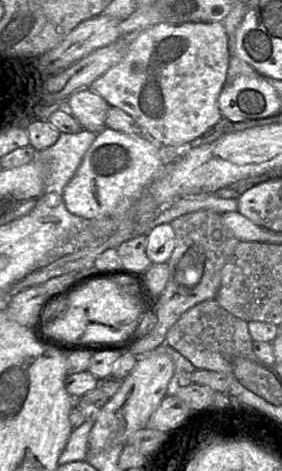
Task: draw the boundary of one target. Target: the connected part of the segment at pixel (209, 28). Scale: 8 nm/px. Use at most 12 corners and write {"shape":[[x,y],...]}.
{"shape":[[221,22],[143,30],[90,88],[162,146],[223,116]]}

